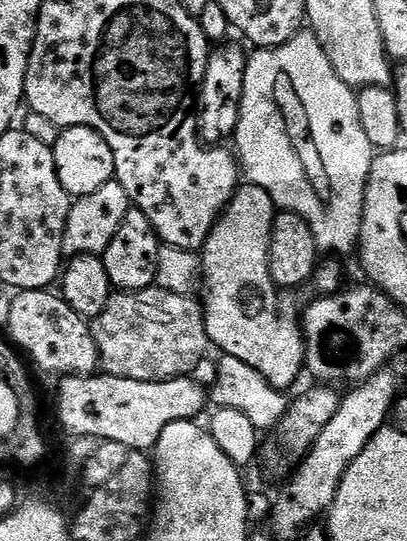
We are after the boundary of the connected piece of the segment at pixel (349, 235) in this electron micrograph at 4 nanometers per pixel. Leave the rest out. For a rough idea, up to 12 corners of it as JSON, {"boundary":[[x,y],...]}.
{"boundary":[[301,31],[249,56],[234,152],[325,254],[357,248],[374,150]]}

